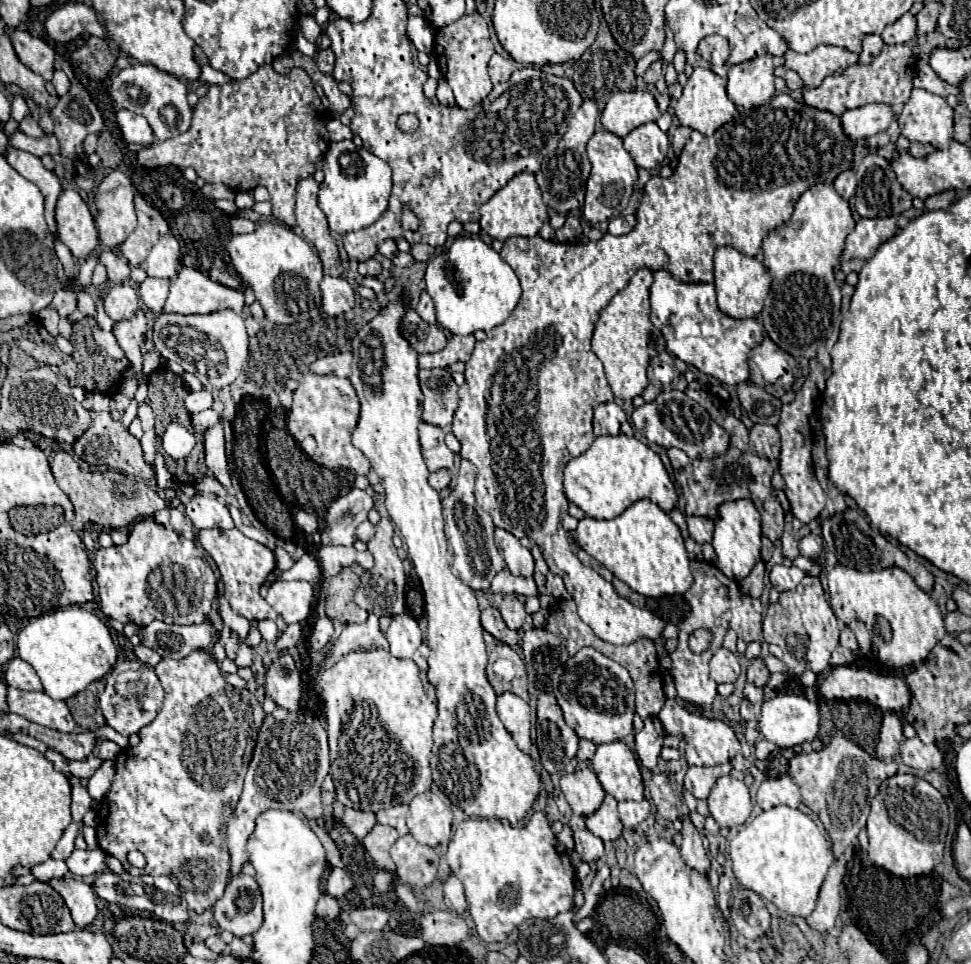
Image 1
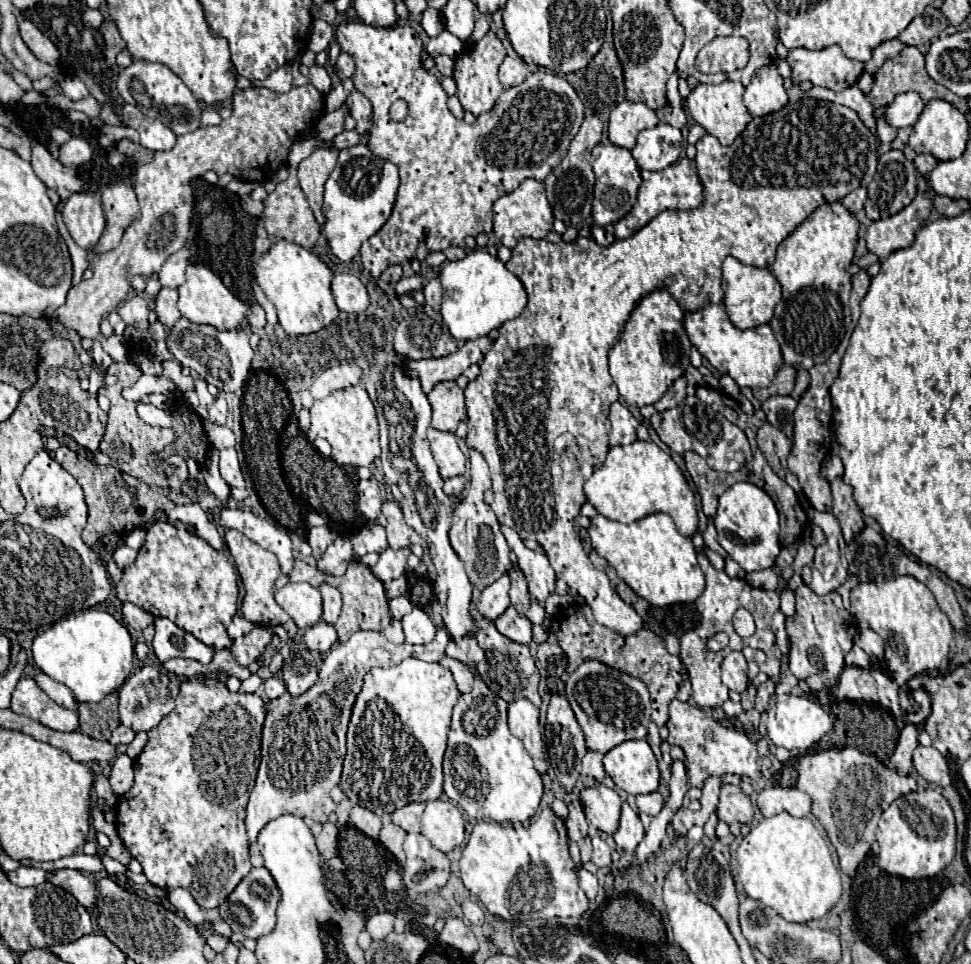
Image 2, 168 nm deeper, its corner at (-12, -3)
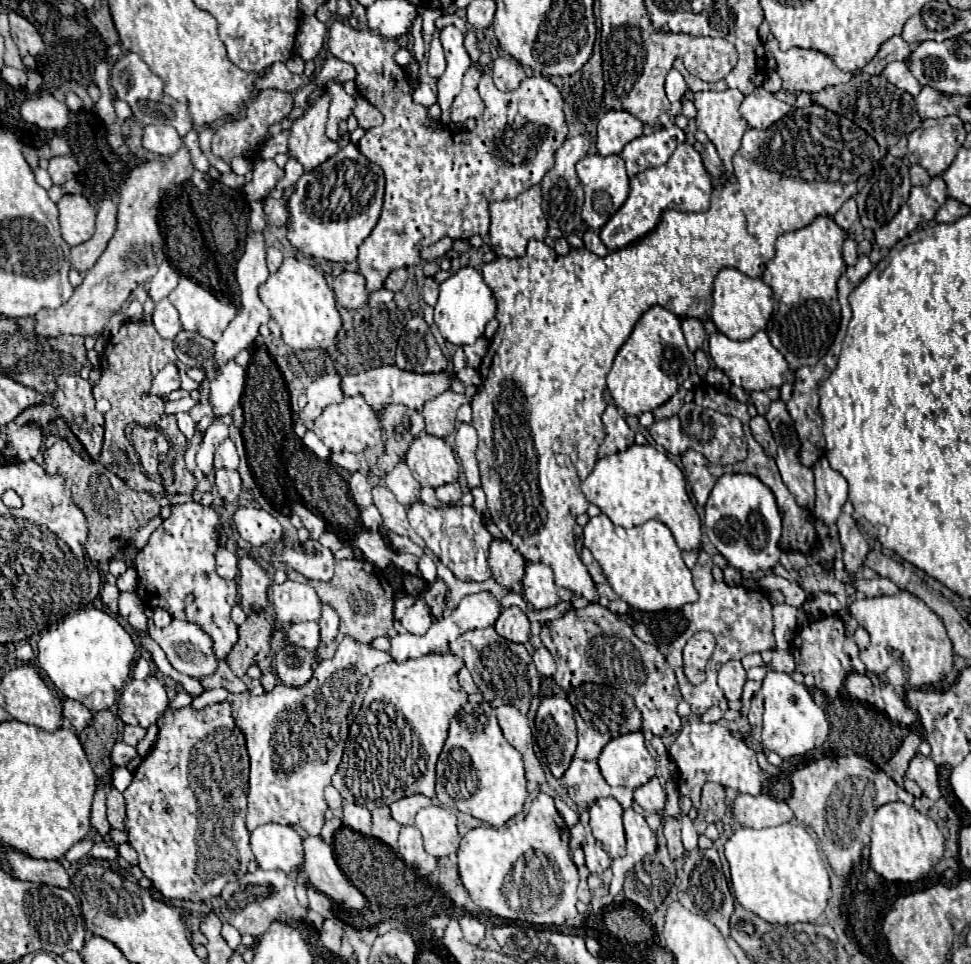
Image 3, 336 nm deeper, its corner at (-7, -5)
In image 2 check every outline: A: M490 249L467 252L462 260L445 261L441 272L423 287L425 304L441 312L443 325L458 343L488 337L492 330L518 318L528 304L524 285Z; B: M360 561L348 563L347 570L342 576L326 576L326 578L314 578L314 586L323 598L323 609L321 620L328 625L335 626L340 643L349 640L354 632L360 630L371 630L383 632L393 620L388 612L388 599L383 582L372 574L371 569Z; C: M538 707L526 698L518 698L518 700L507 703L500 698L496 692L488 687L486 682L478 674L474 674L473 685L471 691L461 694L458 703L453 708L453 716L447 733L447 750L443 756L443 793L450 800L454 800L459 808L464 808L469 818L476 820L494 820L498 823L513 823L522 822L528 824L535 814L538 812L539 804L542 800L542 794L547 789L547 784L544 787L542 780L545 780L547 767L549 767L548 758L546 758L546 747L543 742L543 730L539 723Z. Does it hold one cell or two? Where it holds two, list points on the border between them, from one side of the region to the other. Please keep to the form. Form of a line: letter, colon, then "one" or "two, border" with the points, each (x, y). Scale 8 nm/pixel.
A: two, border (437, 276), (442, 290), (440, 311)
B: two, border (318, 587), (325, 580), (341, 596), (342, 607), (339, 616), (332, 624)
C: two, border (509, 703), (506, 709), (507, 726), (523, 743), (533, 765), (544, 776)

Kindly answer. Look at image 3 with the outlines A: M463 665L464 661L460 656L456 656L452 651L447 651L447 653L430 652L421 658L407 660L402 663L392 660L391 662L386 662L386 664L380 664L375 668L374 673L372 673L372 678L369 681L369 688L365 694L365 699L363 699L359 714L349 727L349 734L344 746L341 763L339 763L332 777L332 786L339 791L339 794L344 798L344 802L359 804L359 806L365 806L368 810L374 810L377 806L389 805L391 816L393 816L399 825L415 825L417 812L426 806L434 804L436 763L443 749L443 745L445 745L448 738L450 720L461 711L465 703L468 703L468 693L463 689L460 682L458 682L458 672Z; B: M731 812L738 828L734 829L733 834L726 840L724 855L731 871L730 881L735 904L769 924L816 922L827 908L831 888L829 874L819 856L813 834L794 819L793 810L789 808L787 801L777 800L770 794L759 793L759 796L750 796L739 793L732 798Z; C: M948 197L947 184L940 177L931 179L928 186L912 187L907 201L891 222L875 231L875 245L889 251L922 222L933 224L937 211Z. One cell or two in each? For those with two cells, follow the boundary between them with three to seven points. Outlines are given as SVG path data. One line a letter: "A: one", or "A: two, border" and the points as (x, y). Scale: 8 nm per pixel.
A: two, border (433, 800), (422, 793), (414, 793), (412, 795), (405, 795), (389, 805)
B: two, border (794, 820), (757, 829), (737, 826)
C: one

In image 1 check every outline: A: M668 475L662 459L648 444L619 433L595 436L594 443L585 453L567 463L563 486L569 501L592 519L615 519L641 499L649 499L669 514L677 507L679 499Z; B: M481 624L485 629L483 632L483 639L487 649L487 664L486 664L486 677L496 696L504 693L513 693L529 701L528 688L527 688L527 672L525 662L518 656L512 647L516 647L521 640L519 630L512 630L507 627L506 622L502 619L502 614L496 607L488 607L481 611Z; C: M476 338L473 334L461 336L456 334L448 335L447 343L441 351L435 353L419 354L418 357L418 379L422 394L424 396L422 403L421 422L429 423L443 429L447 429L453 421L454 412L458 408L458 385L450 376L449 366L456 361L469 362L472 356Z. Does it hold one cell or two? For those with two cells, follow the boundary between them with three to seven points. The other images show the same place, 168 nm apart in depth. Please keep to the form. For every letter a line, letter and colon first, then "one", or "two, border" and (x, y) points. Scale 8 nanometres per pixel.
A: one
B: two, border (485, 630), (498, 639), (511, 647)
C: two, border (419, 368), (446, 367), (448, 369)

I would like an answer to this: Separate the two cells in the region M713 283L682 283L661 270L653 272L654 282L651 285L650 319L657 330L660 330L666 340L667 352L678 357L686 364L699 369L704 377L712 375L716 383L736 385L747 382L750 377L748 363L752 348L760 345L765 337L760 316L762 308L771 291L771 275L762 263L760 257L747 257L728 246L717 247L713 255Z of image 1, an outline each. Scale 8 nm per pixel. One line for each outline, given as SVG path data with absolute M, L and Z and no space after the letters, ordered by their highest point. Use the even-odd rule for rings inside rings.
M728 246L717 247L713 255L713 284L720 311L733 319L760 318L771 291L771 275L760 257L747 257Z
M664 270L653 272L653 276L650 319L664 336L667 352L699 369L704 377L716 377L712 379L716 383L738 386L747 382L749 353L765 337L760 318L733 319L724 315L718 307L713 283L682 283Z

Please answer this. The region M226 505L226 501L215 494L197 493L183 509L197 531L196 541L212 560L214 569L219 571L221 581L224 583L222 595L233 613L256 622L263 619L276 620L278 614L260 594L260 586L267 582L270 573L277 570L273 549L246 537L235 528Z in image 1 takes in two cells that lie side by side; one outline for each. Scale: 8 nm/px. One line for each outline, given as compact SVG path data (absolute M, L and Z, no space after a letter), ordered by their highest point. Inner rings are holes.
M197 493L183 509L196 531L211 528L229 530L235 528L235 524L226 505L226 501L215 494Z
M219 528L202 529L196 533L199 546L212 560L214 569L219 571L221 581L224 583L223 597L236 615L248 620L260 622L263 619L276 620L278 614L265 601L260 594L260 586L267 582L268 575L275 572L276 559L272 547L264 546L254 541L237 528L224 530Z

